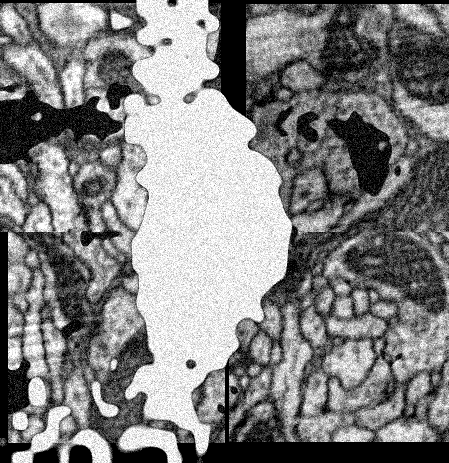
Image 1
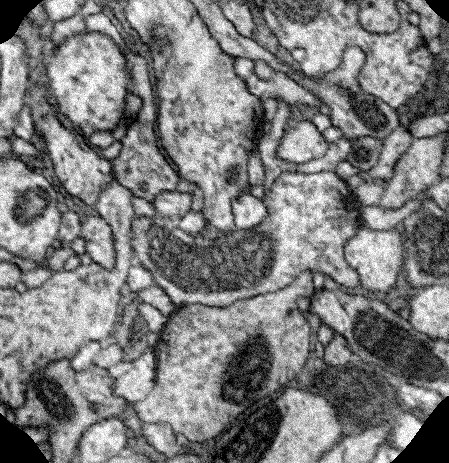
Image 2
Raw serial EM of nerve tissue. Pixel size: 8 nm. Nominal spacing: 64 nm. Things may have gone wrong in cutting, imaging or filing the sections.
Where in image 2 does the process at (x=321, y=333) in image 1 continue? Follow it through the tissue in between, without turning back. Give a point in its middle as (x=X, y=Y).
(x=96, y=234)

